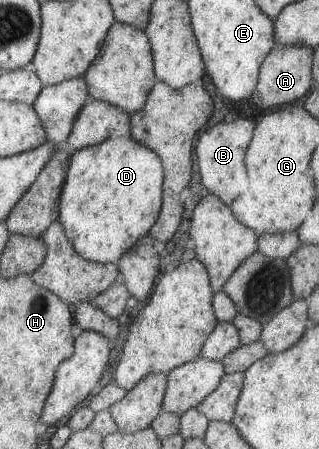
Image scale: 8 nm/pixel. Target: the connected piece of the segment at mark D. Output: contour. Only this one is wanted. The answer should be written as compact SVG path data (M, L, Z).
M88 99L74 131L67 140L71 151L71 162L67 180L61 195L62 209L60 220L66 228L69 240L85 260L94 263L114 263L129 248L135 246L136 240L148 232L157 220L162 203L162 182L164 170L156 152L133 140L131 136L131 116L117 105Z

